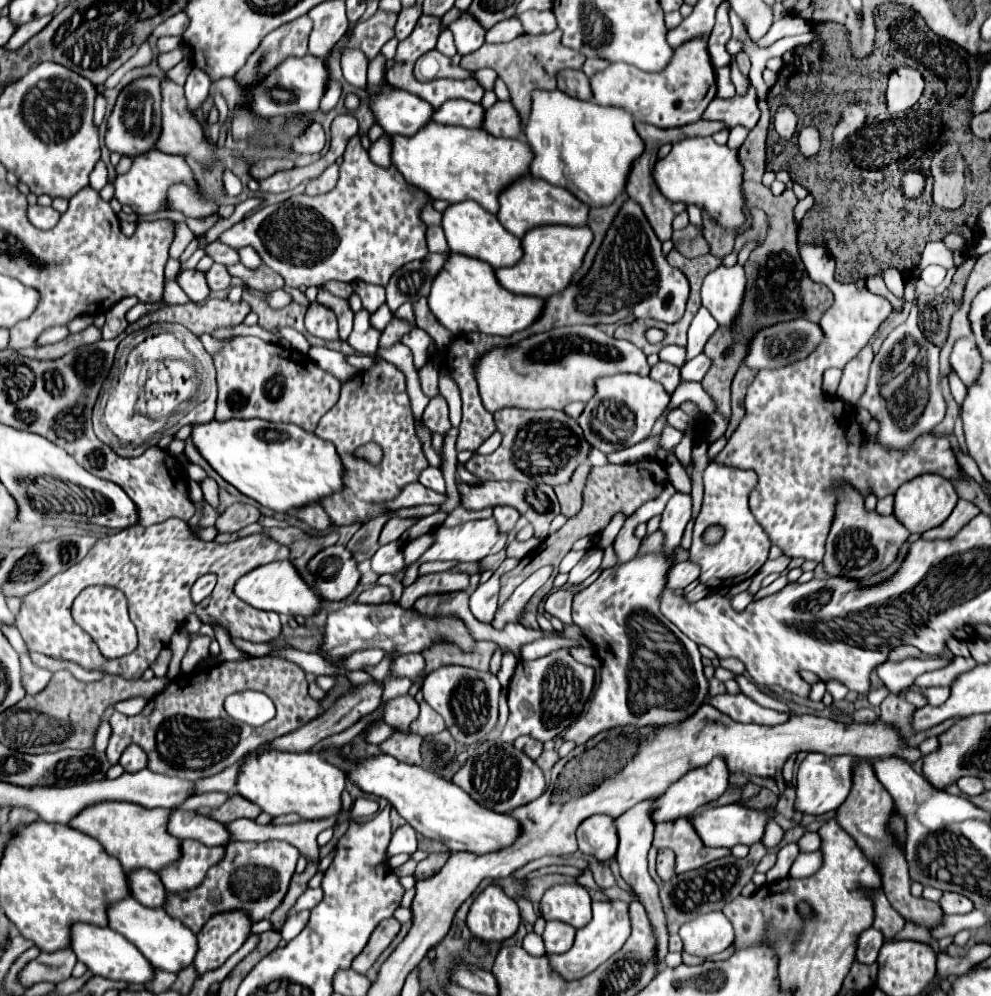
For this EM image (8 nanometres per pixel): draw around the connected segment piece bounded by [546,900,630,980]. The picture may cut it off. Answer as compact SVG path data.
M602 900L592 902L592 920L576 930L576 942L574 946L564 954L546 954L550 968L558 972L564 980L574 980L590 974L594 968L598 968L602 962L606 962L614 952L622 948L626 938L630 936L630 920L628 920L628 904L622 900Z

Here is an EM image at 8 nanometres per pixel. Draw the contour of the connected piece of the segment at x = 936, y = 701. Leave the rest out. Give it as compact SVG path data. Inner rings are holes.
M914 686L912 690L920 692L928 700L930 706L940 706L950 696L950 688L920 688L920 686Z

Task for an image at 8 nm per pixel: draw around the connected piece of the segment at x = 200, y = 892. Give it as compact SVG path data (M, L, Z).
M232 842L226 846L224 860L210 868L206 880L198 888L168 894L166 912L170 912L172 918L178 918L192 932L198 932L210 916L228 910L248 912L252 922L264 920L280 906L294 874L296 860L298 850L286 842Z

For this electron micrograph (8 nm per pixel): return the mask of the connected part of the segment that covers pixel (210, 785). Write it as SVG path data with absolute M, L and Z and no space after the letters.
M238 760L238 764L232 764L230 768L224 768L222 772L218 772L218 776L208 776L206 780L196 780L194 782L194 792L212 792L212 790L220 790L220 792L234 792L234 784L238 778L238 768L242 768L242 760Z

